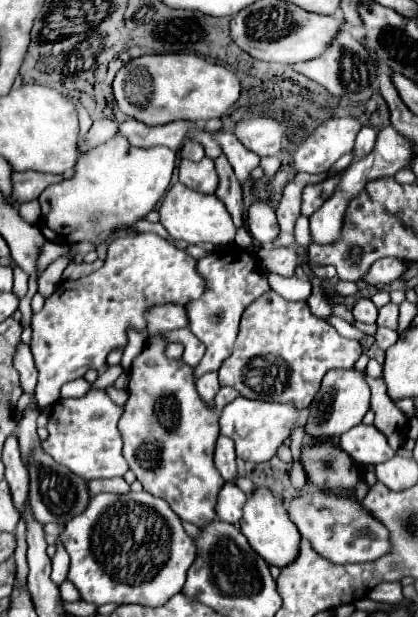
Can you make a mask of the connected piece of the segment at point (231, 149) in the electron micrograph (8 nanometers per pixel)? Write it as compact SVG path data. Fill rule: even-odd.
M215 132L213 138L217 140L217 144L221 146L221 150L225 152L227 160L231 162L239 182L249 180L249 174L253 168L259 166L259 156L253 154L251 150L247 150L231 132Z

